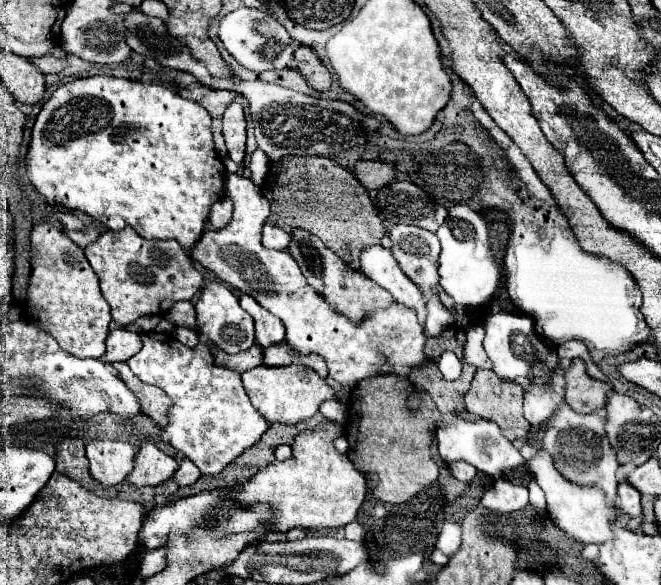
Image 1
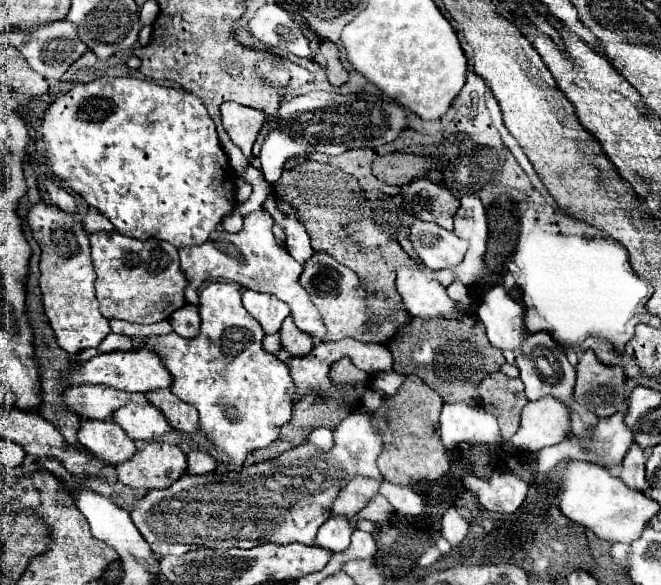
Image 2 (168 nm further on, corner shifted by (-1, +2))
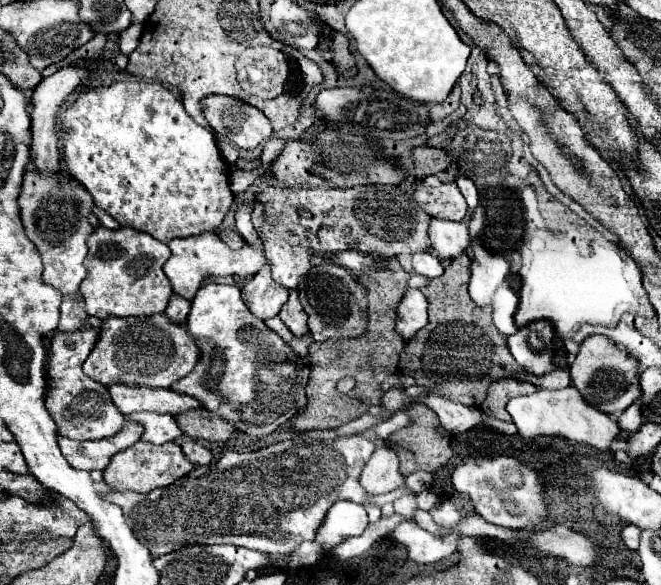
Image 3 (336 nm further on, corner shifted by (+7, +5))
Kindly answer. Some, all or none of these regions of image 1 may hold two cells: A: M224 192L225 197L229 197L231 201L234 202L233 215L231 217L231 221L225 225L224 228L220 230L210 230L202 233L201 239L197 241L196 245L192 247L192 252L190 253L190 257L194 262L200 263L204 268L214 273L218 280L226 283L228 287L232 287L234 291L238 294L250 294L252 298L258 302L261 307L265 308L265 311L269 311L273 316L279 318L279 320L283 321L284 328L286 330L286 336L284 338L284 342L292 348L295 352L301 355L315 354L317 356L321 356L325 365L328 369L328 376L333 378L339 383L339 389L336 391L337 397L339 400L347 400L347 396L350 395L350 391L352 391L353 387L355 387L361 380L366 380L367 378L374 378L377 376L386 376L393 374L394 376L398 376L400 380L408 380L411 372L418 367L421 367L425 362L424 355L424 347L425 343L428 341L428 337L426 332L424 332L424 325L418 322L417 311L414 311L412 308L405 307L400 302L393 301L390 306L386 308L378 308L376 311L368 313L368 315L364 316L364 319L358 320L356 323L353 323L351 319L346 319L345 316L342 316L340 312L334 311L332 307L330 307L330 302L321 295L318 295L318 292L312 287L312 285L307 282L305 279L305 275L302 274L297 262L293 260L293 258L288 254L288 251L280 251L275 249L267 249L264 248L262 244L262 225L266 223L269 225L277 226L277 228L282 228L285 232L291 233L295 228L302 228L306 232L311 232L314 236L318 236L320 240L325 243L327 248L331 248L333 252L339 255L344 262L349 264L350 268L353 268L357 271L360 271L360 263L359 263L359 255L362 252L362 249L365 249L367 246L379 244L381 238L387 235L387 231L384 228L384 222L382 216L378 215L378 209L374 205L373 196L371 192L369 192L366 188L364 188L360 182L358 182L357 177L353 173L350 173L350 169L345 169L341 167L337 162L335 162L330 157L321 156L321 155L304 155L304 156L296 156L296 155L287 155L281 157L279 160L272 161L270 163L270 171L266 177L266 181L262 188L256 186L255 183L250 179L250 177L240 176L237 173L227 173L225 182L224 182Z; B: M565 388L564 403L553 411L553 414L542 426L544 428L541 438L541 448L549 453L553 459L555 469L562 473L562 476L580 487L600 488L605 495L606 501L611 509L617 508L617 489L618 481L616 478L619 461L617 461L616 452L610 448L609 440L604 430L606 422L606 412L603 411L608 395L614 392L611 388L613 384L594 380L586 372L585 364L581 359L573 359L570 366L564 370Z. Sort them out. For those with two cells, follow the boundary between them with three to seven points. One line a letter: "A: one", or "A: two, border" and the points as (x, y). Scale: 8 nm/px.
A: two, border (261, 188), (262, 195), (269, 204), (266, 222)
B: two, border (564, 403), (581, 413), (602, 410)

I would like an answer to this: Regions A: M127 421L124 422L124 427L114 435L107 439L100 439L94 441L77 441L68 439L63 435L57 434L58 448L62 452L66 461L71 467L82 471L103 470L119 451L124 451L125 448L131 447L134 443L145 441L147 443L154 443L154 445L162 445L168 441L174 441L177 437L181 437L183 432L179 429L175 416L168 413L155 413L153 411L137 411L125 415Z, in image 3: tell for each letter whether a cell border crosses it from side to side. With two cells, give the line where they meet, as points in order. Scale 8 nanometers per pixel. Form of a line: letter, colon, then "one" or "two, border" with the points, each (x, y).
A: two, border (127, 420), (138, 424), (142, 428), (138, 436), (139, 439)

